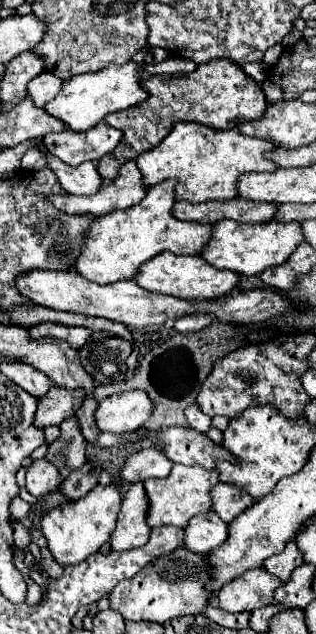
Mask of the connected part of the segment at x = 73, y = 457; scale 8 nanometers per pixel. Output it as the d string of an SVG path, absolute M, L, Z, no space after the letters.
M72 417L60 425L60 435L54 443L48 445L46 459L50 463L54 463L54 467L58 467L58 473L62 475L62 479L66 479L70 475L70 471L74 471L86 463L84 449L86 449L86 439L82 437L78 423Z

